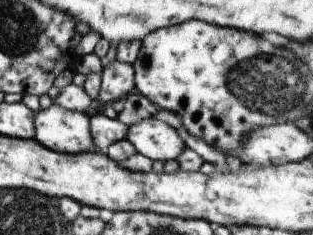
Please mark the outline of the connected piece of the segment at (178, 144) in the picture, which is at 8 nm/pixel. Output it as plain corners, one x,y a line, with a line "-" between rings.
147,118
128,126
126,140
151,161
171,161
183,151
184,143
175,129
157,118

